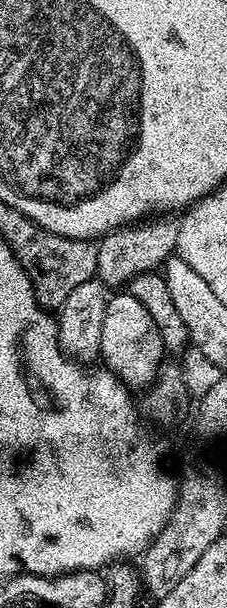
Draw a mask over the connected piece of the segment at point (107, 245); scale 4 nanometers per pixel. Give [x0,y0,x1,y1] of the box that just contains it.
[96,215,180,287]

